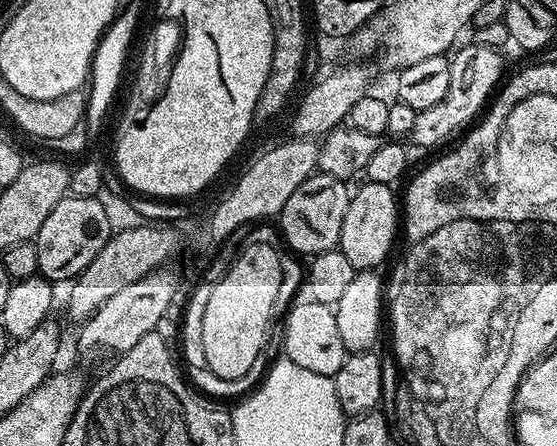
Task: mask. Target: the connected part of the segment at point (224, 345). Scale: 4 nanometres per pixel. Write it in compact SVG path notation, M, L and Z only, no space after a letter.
M255 242L236 253L227 275L212 285L209 301L205 304L205 320L201 320L201 340L205 344L206 367L224 380L245 376L257 354L267 345L267 329L271 326L271 305L279 298L279 254L267 242Z

